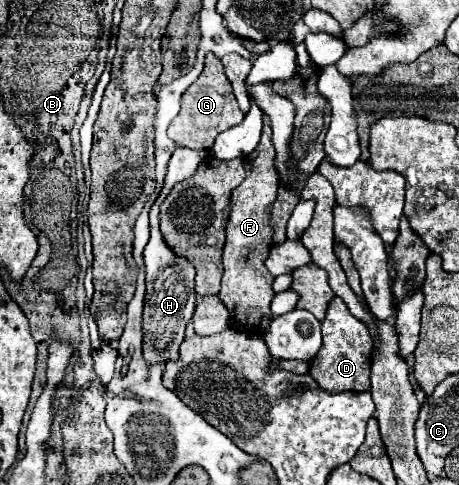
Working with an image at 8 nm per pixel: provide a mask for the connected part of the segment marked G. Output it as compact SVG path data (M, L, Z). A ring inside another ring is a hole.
M208 53L204 61L204 71L196 79L196 83L192 83L192 87L188 87L188 91L184 91L182 95L180 115L176 115L176 119L170 123L168 137L182 147L210 149L214 145L216 135L236 127L242 119L244 119L244 113L240 111L238 101L232 93L232 85L224 73L222 61L214 53Z

